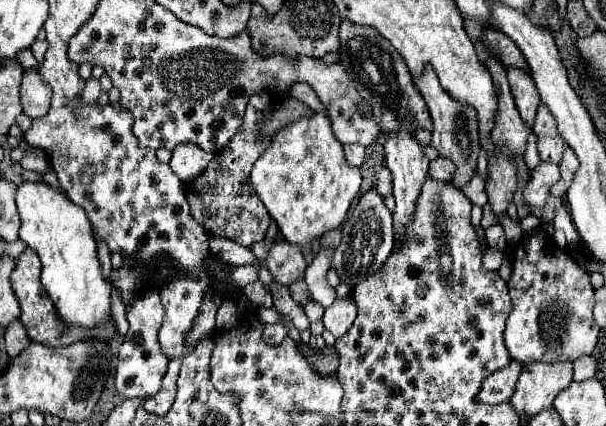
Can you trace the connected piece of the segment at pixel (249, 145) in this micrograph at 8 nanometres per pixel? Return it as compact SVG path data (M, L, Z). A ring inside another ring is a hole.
M262 93L264 97L252 97L246 107L244 125L240 131L230 139L230 143L212 159L208 169L192 183L186 183L186 193L190 201L190 209L194 219L216 237L232 239L244 247L250 247L266 237L266 229L270 225L270 215L264 209L264 203L260 197L256 197L256 191L252 185L248 185L250 171L256 163L256 159L264 153L264 149L270 145L270 137L260 137L256 133L260 121L264 119L264 113L272 111L274 105L280 103L280 97L272 97L270 93Z

